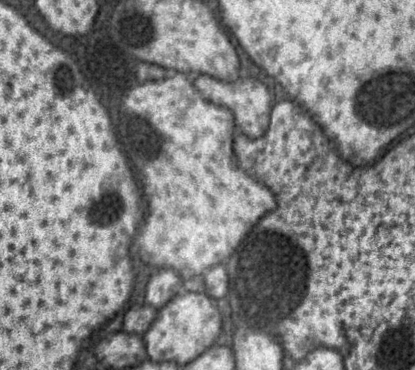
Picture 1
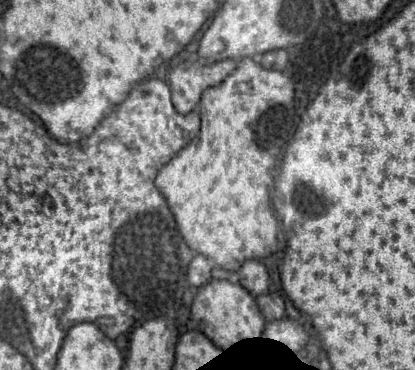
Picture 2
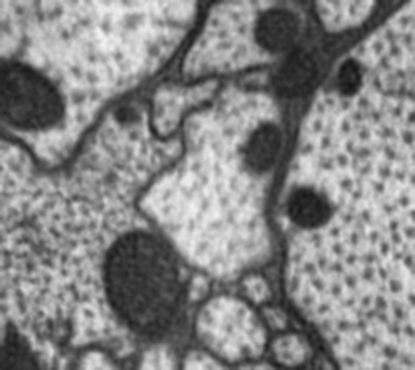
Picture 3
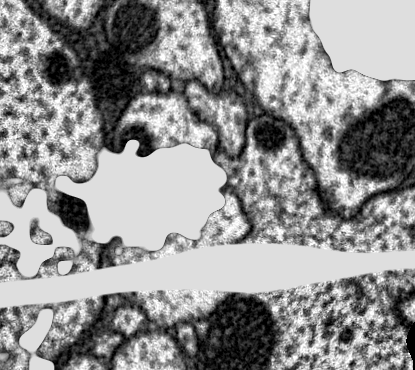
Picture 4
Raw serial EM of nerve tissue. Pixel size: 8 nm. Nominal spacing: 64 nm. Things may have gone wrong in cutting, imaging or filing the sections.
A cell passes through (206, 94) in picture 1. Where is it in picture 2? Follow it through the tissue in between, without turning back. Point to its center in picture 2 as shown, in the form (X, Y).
(188, 82)

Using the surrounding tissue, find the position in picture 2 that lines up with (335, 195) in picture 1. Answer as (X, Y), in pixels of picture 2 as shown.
(97, 168)

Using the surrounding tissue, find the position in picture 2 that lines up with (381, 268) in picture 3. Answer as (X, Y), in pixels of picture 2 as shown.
(378, 260)

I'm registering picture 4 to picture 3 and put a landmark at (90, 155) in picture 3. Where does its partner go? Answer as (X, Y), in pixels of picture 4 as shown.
(304, 191)

